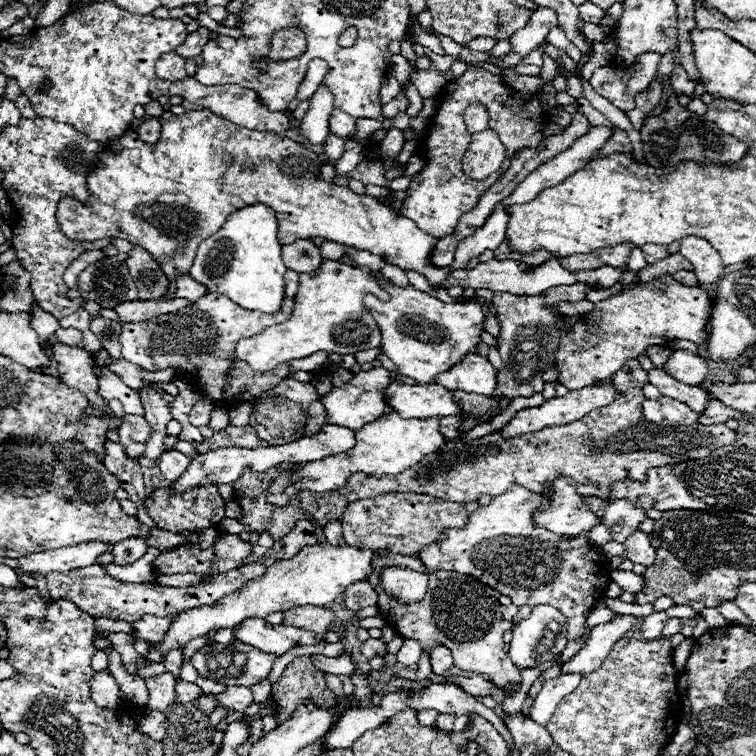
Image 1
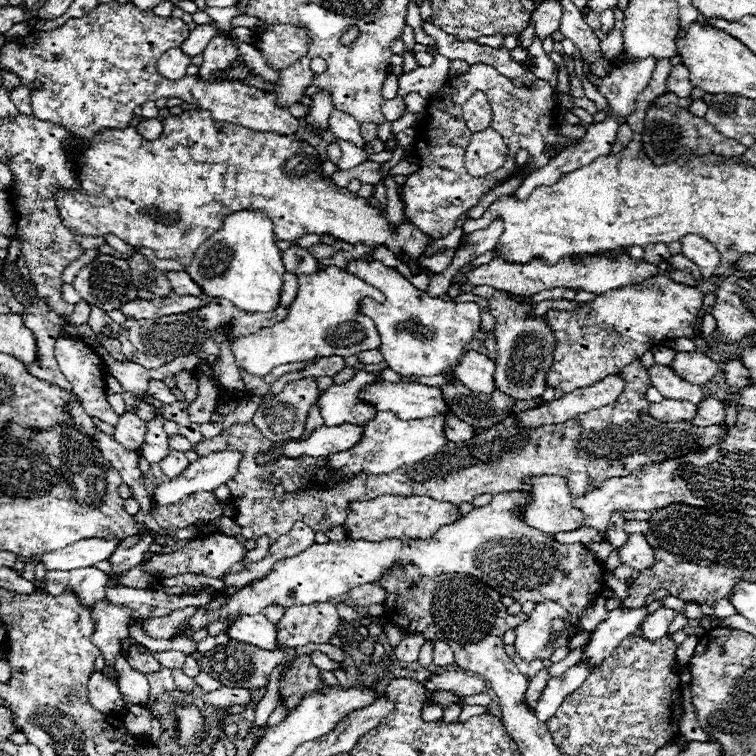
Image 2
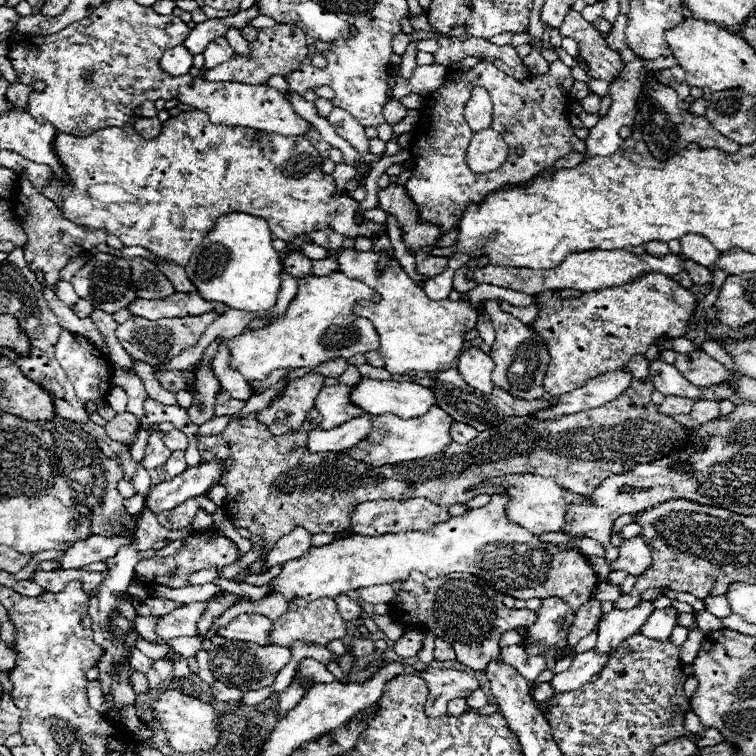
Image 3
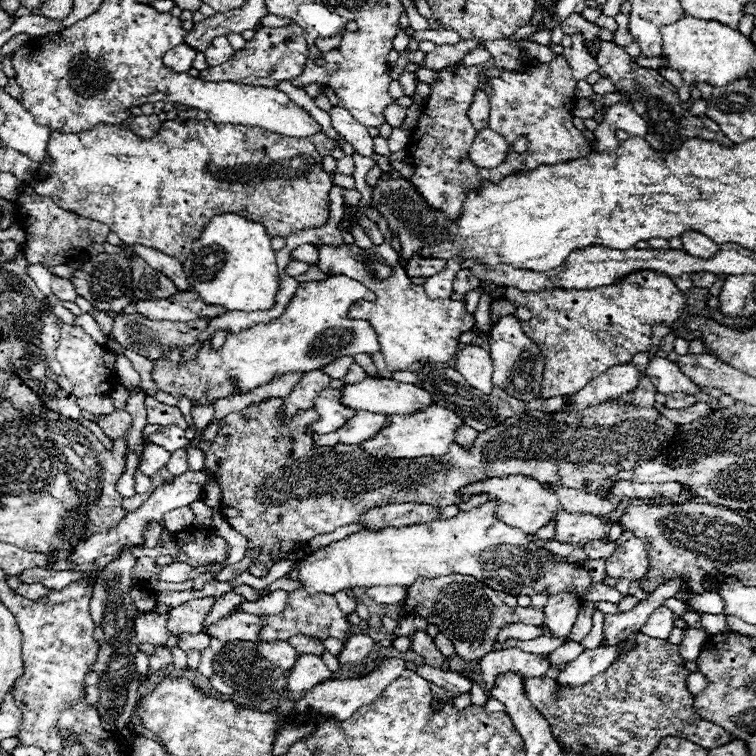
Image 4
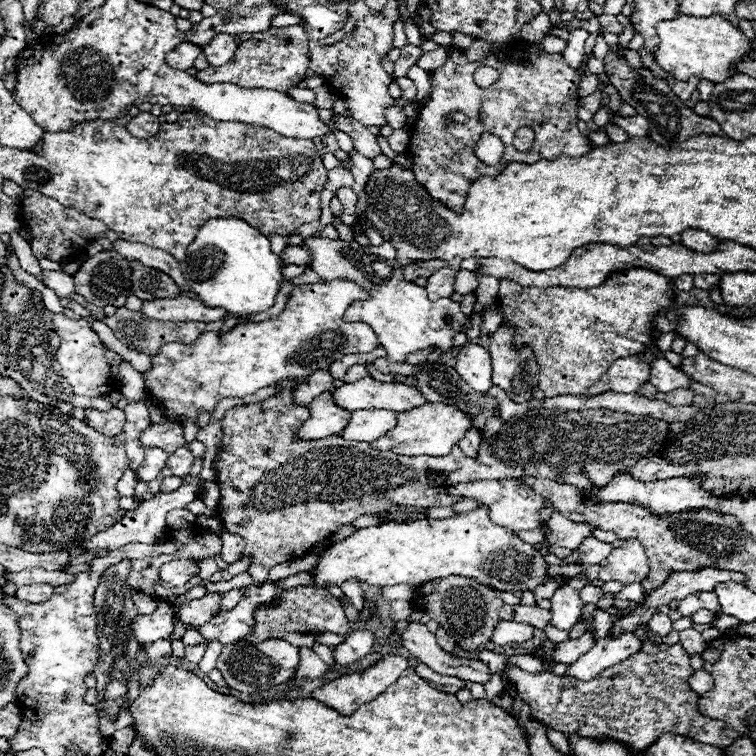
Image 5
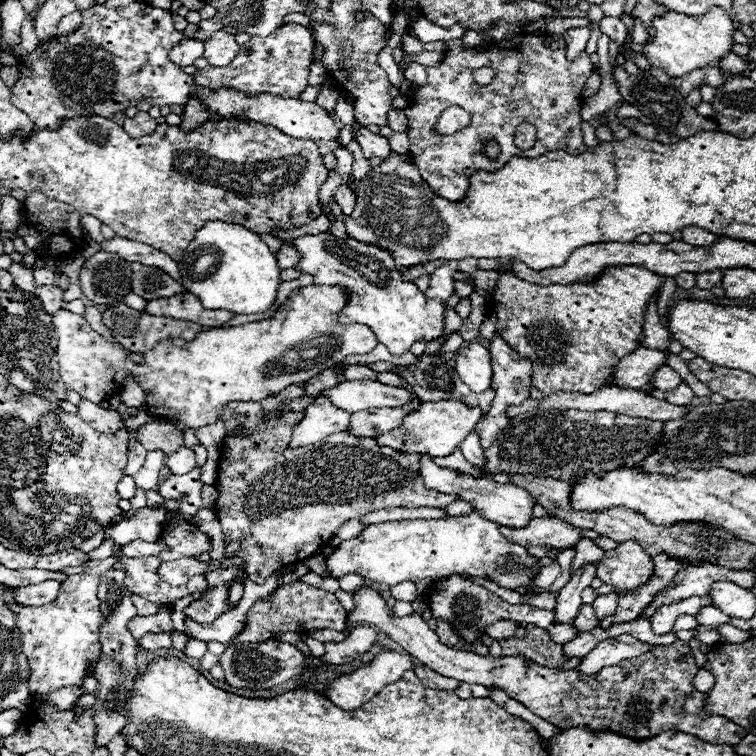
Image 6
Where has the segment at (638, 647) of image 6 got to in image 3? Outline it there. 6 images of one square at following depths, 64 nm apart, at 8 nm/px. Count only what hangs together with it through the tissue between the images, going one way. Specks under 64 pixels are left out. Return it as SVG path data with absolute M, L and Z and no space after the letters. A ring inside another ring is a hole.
M584 652L580 656L574 658L572 666L554 676L550 680L550 686L554 690L554 694L562 694L562 692L570 692L570 690L578 690L580 686L584 686L594 674L598 674L604 664L608 662L608 654L596 654L596 652Z

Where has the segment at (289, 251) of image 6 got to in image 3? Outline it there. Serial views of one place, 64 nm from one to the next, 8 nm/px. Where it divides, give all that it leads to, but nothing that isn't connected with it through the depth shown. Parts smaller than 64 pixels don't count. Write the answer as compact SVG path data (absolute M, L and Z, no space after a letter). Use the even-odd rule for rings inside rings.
M306 244L306 246L302 246L300 250L302 250L310 260L320 260L320 258L326 258L326 256L330 254L328 248L322 248L322 246L318 246L318 244Z

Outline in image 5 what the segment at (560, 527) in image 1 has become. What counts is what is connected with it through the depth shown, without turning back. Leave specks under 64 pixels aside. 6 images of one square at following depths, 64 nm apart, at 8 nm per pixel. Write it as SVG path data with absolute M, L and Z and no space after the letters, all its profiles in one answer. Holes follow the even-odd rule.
M518 478L512 480L490 480L490 482L468 482L468 484L456 484L450 486L448 492L452 496L464 496L464 498L474 498L478 502L478 506L488 506L490 508L490 520L506 526L510 530L536 530L542 522L542 510L550 506L550 502L546 502L544 498L538 498L538 494L534 494L534 490L530 490L530 486L526 486L524 482L520 482Z

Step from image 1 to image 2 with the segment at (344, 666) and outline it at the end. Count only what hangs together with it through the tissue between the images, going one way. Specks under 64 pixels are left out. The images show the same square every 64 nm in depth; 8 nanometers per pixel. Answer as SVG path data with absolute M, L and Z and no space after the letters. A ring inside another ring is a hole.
M313 652L309 655L311 657L312 663L314 666L318 666L320 670L326 670L326 672L334 672L334 670L338 670L338 668L342 668L342 664L340 662L334 662L321 652Z

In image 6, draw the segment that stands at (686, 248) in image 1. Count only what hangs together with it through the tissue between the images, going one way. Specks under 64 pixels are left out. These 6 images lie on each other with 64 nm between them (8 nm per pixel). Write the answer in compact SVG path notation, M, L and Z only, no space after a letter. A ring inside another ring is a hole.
M688 226L686 230L682 230L682 242L690 244L690 246L706 248L706 246L712 246L716 240L718 240L716 234L708 232L708 230L700 230L698 226Z

